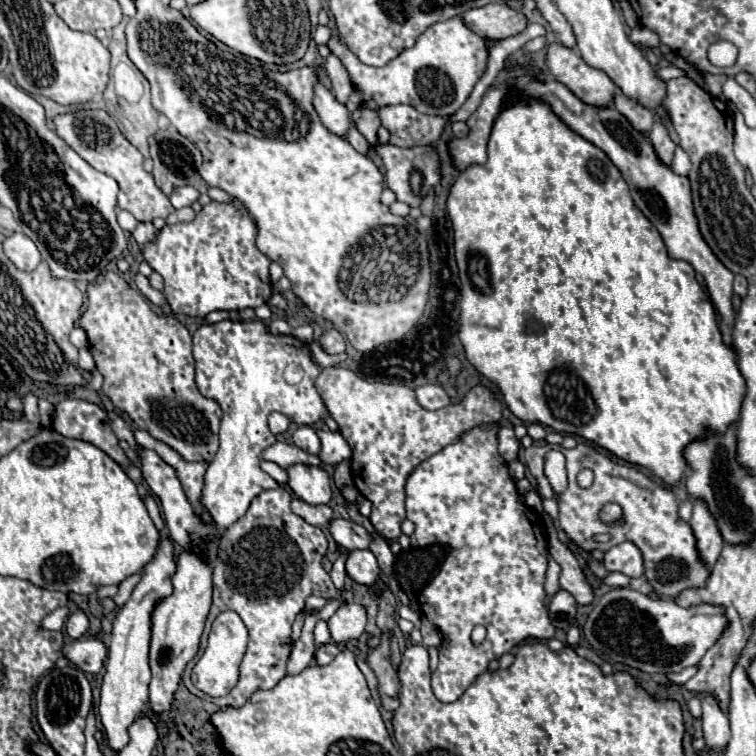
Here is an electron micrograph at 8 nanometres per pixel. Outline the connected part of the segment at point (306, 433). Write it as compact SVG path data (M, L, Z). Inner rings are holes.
M299 426L293 432L293 442L295 442L295 446L299 446L301 450L307 450L311 454L317 454L321 448L319 436L315 434L315 430L311 426Z

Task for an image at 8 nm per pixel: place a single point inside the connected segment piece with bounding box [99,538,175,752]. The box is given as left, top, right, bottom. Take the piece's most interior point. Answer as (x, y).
(124, 693)

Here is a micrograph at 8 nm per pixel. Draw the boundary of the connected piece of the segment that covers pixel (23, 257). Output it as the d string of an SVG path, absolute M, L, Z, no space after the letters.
M25 234L7 236L3 242L3 252L19 270L25 270L25 272L35 270L37 264L41 262L37 246Z

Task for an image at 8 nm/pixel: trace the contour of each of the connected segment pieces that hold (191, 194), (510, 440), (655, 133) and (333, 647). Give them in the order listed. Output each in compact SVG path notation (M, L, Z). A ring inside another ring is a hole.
M181 186L181 188L173 190L169 200L175 208L183 208L183 206L191 206L197 200L197 196L199 196L199 192L193 186Z
M501 428L499 430L499 454L509 462L515 460L519 454L519 440L513 434L513 428Z
M659 118L653 122L653 128L651 128L651 142L653 142L653 148L657 150L657 156L661 158L661 162L671 164L673 150L675 150L675 142L671 140L669 130L665 128L665 124L663 124Z
M323 644L323 646L319 646L317 650L315 650L315 662L319 664L319 666L325 666L325 664L329 664L335 656L339 654L339 648L337 648L337 644Z

